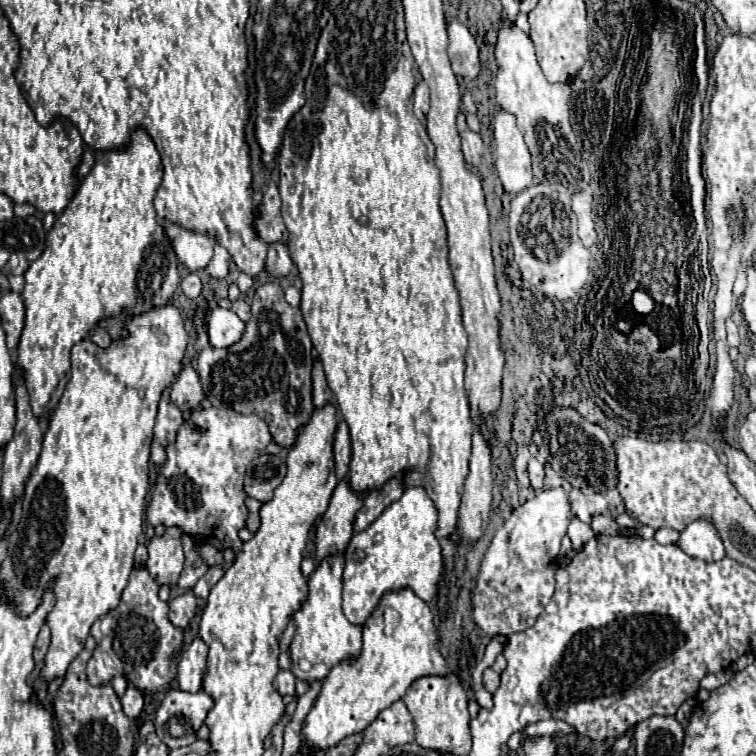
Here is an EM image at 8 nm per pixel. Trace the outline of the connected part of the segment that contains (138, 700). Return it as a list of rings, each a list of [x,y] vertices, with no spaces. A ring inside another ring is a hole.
[[[132,683],[128,685],[128,689],[126,689],[126,693],[122,695],[122,707],[124,707],[124,713],[128,715],[128,717],[138,717],[140,715],[140,711],[142,711],[142,707],[144,707],[144,699],[142,699],[142,691],[140,689],[136,689]]]

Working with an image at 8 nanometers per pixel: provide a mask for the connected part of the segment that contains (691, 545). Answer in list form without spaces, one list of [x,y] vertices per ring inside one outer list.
[[[696,519],[694,523],[690,523],[680,533],[678,547],[690,557],[698,557],[704,561],[718,561],[726,555],[718,529],[708,519]]]

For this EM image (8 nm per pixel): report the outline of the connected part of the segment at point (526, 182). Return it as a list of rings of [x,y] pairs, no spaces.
[[[498,109],[494,115],[494,141],[496,141],[496,171],[504,189],[512,195],[530,187],[532,165],[530,151],[516,127],[514,115]]]

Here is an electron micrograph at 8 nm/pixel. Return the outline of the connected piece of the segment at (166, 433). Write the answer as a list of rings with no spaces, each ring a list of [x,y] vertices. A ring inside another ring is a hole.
[[[164,391],[160,405],[158,405],[158,415],[156,415],[156,425],[154,425],[154,437],[166,447],[168,443],[174,441],[180,425],[184,423],[182,411],[172,403],[168,397],[168,391]]]

